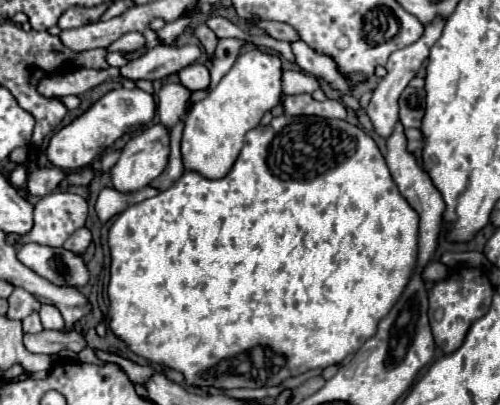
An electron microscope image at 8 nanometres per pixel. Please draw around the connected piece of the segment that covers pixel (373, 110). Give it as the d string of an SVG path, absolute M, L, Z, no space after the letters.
M437 16L433 22L425 24L425 32L423 32L423 36L421 36L417 42L413 42L413 44L401 48L401 50L395 50L395 52L389 56L389 62L385 64L387 76L385 76L385 78L377 84L377 88L373 90L373 96L371 96L369 106L367 106L367 116L371 118L371 122L373 122L373 126L375 126L375 132L377 132L379 136L387 138L387 136L393 132L393 126L395 126L397 120L399 120L399 116L397 116L397 114L399 114L399 104L397 104L397 100L399 100L401 92L407 88L409 80L419 72L423 60L429 56L429 50L431 50L431 46L437 42L437 38L441 36L443 26L445 26L445 18Z

